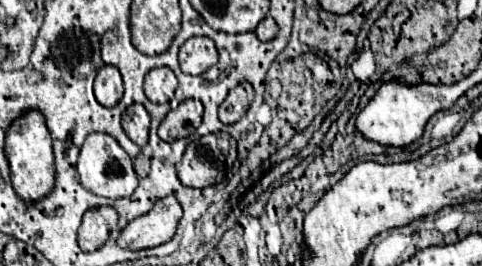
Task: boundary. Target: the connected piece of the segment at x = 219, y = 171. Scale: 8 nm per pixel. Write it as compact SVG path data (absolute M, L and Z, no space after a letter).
M214 135L200 137L186 147L182 161L176 165L178 179L186 187L210 187L224 179L228 169L224 159L224 153L216 147Z

